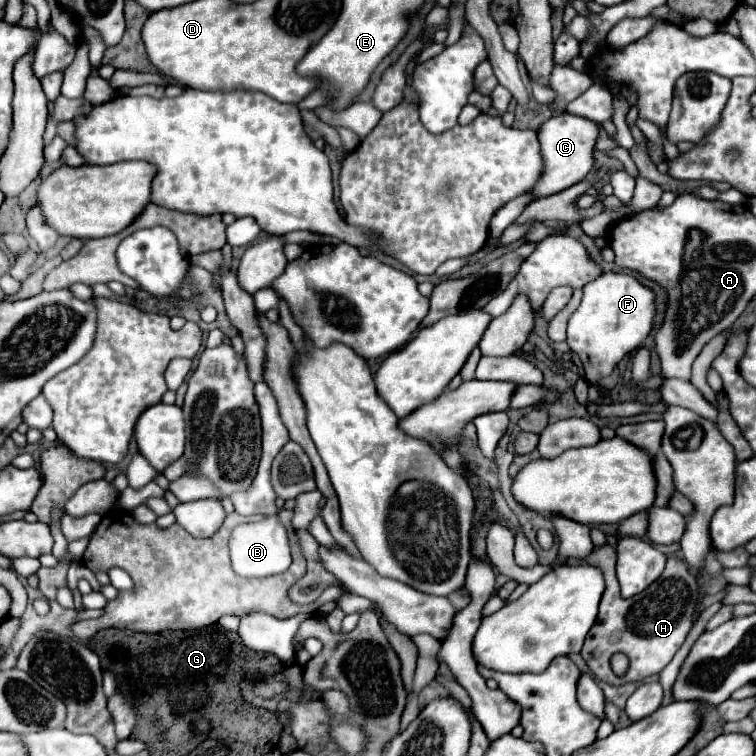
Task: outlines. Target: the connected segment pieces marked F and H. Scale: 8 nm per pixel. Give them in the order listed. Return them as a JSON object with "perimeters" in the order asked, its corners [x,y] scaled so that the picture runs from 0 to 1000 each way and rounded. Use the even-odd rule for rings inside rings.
{"perimeters":[[[[803,360],[803,362],[795,362],[790,370],[779,373],[771,381],[769,405],[755,418],[753,434],[750,434],[750,455],[769,474],[771,489],[774,489],[774,500],[782,508],[790,508],[795,500],[803,500],[811,492],[811,487],[816,484],[816,479],[824,471],[829,471],[837,463],[843,463],[845,455],[856,447],[856,442],[861,439],[864,418],[866,418],[866,392],[864,392],[864,386],[858,381],[848,378],[837,365]]],[[[808,720],[787,722],[784,730],[774,738],[774,743],[795,751],[803,778],[792,799],[790,820],[774,844],[769,860],[771,873],[792,899],[811,907],[851,899],[856,894],[869,894],[888,876],[917,828],[917,810],[925,794],[925,775],[919,762],[911,757],[909,746],[901,738],[888,735],[882,741],[880,757],[869,770],[864,770],[853,783],[824,794],[813,765],[813,725]],[[816,862],[832,870],[832,884],[824,894],[816,894],[806,878],[808,868]]]]}

